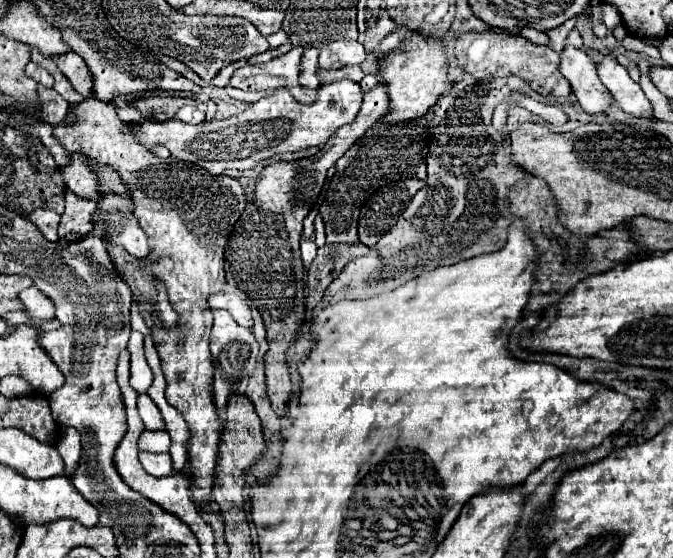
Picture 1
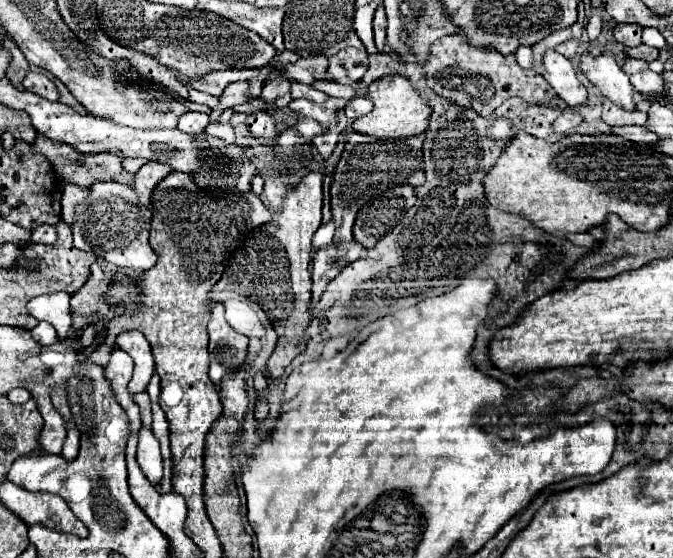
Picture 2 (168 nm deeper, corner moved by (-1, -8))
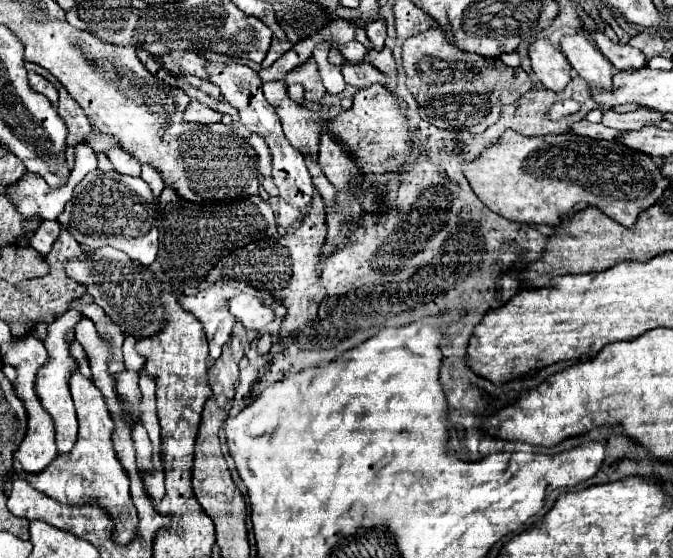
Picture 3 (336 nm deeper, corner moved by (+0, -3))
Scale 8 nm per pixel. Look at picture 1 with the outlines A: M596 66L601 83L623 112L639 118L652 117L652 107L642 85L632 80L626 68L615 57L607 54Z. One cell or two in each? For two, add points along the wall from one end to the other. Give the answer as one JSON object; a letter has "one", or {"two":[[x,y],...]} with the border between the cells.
{"A":"one"}

